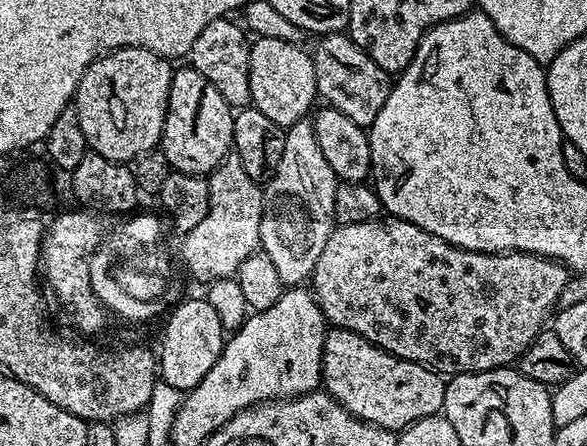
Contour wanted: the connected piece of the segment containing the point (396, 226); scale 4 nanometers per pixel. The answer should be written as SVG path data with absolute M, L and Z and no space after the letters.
M378 216L371 220L363 220L359 224L338 225L334 229L333 235L327 240L327 248L323 248L323 256L319 256L319 264L315 264L313 269L311 289L330 327L355 332L363 336L363 340L367 340L372 346L378 346L381 350L386 350L388 354L403 360L411 360L420 366L428 366L442 376L452 376L499 370L516 363L525 349L535 341L542 330L546 329L547 323L554 317L558 309L557 301L559 296L563 296L563 288L567 288L570 277L567 267L555 258L544 258L538 254L520 254L518 250L504 254L471 252L458 246L449 246L447 240L439 240L439 236L431 236L431 232L423 232L423 228L402 218Z

